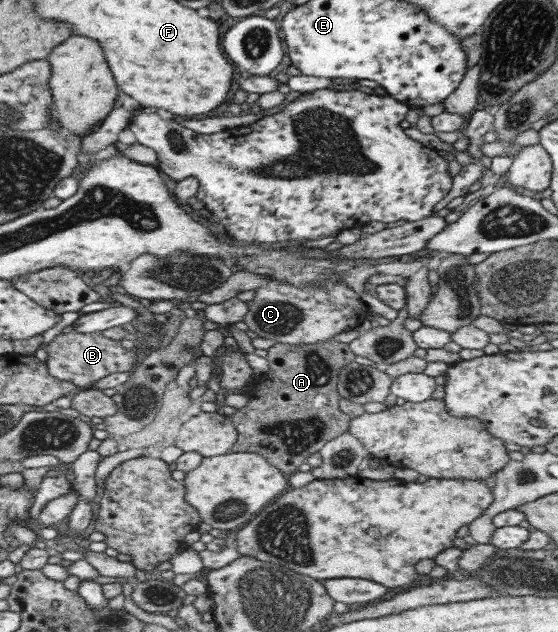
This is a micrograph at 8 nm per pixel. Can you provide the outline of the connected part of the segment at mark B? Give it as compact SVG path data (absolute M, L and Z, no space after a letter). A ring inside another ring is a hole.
M70 331L67 334L58 334L46 345L48 354L46 366L54 378L68 381L78 386L81 390L93 388L93 383L118 372L128 372L141 359L133 349L126 349L120 341L109 339L102 335L102 331L80 333Z

